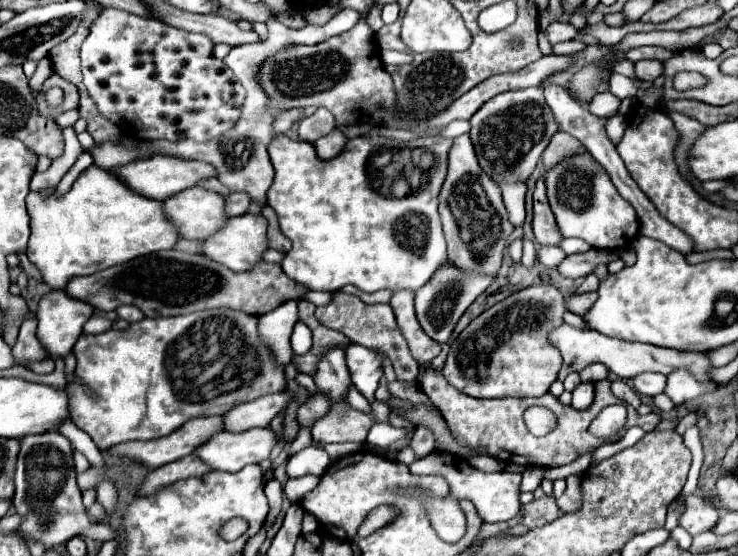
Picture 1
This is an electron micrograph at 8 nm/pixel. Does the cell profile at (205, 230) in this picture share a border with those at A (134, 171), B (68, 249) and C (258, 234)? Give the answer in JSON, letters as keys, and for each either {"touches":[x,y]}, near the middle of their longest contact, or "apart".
{"A":{"touches":[180,192]},"B":{"touches":[171,219]},"C":{"touches":[218,230]}}

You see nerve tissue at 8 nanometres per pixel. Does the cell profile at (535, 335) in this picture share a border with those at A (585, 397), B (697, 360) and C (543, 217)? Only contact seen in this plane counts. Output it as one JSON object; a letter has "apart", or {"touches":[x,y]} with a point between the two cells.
{"A":"apart","B":{"touches":[557,348]},"C":"apart"}

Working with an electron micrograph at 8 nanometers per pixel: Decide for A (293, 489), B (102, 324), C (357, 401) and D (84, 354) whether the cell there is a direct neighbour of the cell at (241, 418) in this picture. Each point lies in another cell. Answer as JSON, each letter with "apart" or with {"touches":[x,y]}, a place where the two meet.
{"A":"apart","B":"apart","C":"apart","D":{"touches":[254,399]}}

